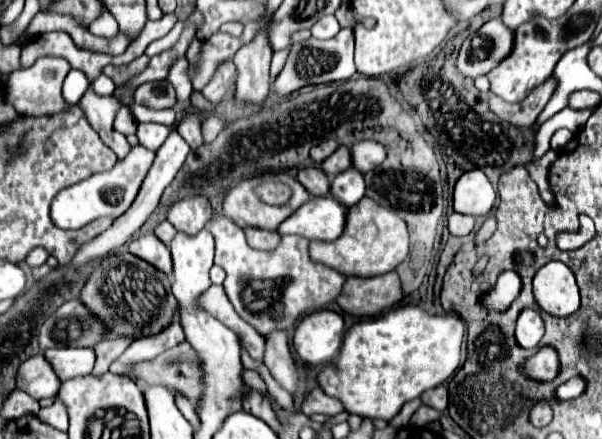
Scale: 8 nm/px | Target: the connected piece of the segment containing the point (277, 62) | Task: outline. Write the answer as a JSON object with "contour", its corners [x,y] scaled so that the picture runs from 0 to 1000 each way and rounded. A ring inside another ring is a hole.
{"contour":[[[468,112],[468,116],[455,116],[452,125],[452,148],[449,148],[449,180],[455,185],[462,175],[462,166],[468,162],[472,144],[475,144],[475,130],[478,130],[478,112]]]}

